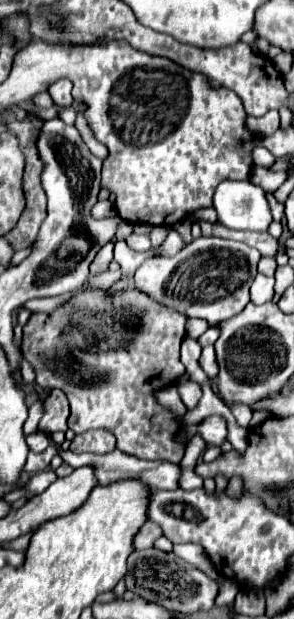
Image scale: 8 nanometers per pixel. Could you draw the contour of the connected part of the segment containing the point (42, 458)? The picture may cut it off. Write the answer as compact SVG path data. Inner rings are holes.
M45 450L45 452L29 452L27 456L27 462L25 462L25 472L41 472L45 468L49 468L51 464L51 458L57 454L57 450Z

